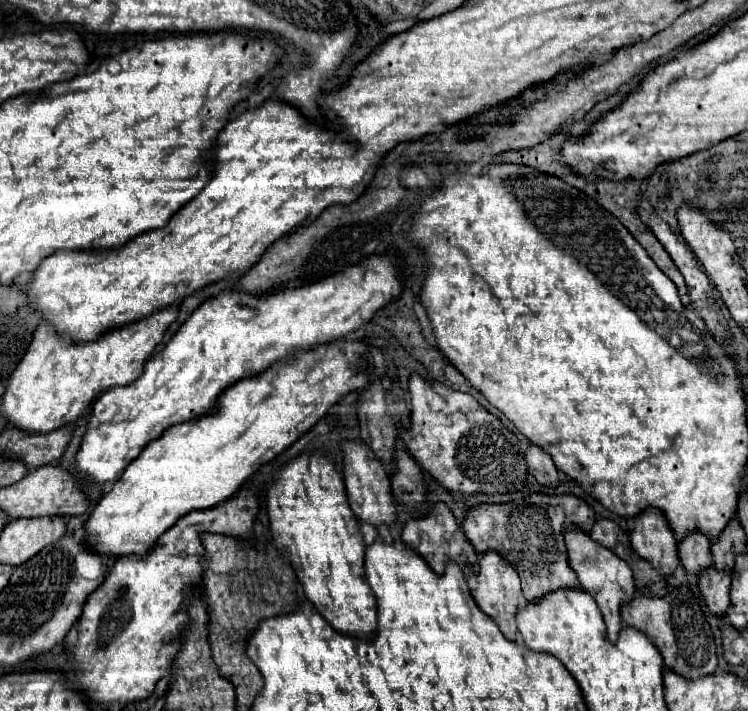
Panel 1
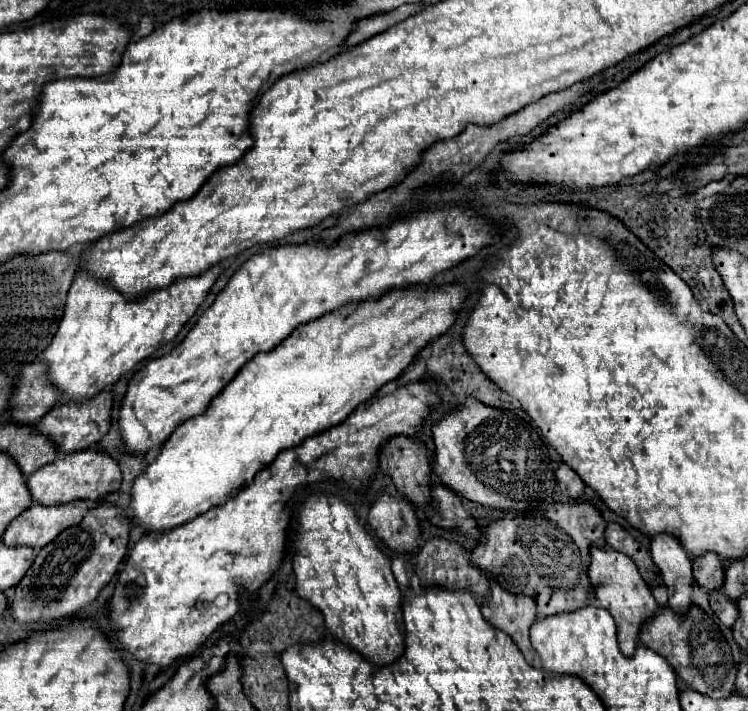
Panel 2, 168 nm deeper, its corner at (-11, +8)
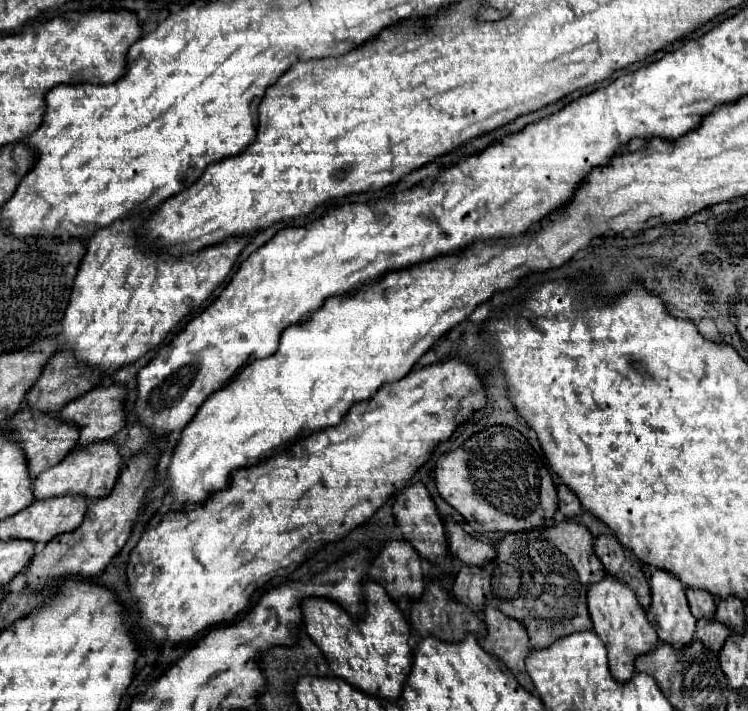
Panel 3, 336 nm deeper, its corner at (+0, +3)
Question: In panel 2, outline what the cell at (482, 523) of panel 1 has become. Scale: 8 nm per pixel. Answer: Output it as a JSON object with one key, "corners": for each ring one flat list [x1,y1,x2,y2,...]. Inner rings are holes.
{"corners":[[591,502,559,504,557,514,559,514,557,516,559,520,531,518,531,516,519,516,515,512,507,512,501,520,493,520,483,528,483,540,471,552,471,564,493,572,493,576,499,580,499,584,505,590,533,596,537,600,539,618,545,618,555,612,571,612,571,610,583,608,587,604,587,598,593,598,593,588,587,578,589,546,605,548,605,538,603,538,605,522,599,510]]}

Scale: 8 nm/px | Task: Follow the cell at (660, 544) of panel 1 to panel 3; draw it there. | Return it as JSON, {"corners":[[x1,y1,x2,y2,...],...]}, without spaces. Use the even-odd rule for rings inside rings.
{"corners":[[658,569,650,579,650,589,652,589,652,605,648,609,648,621,658,631,658,639,670,647,684,649,688,643,692,643,696,631,696,619,688,609,684,585,672,573,664,573]]}

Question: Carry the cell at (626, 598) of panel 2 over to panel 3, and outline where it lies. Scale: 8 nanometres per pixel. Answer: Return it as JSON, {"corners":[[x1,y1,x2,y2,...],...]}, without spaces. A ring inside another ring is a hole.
{"corners":[[606,575,606,579,602,579,600,583,594,583,588,589,588,609,594,623,594,631,608,649,612,677,618,679,620,683,632,679,636,657,650,653,652,649,656,649,656,643,658,643,656,629,648,623,646,611,640,607,636,595,632,593,632,589,628,589,628,585]]}

